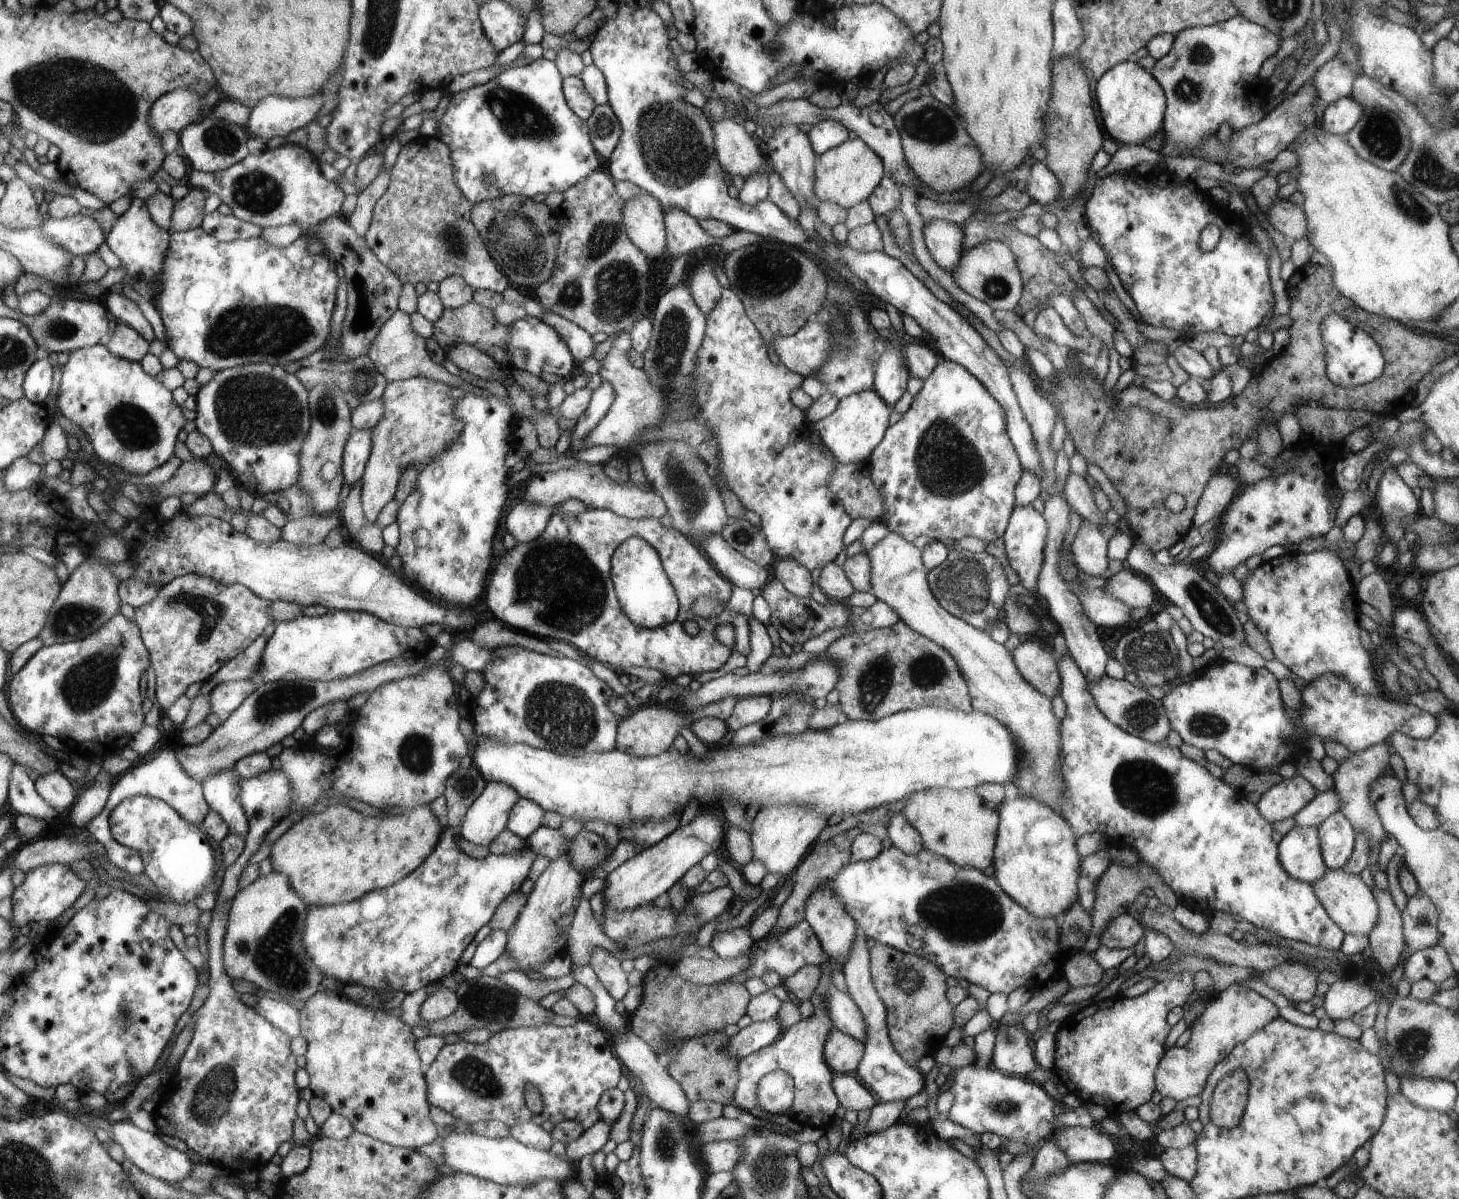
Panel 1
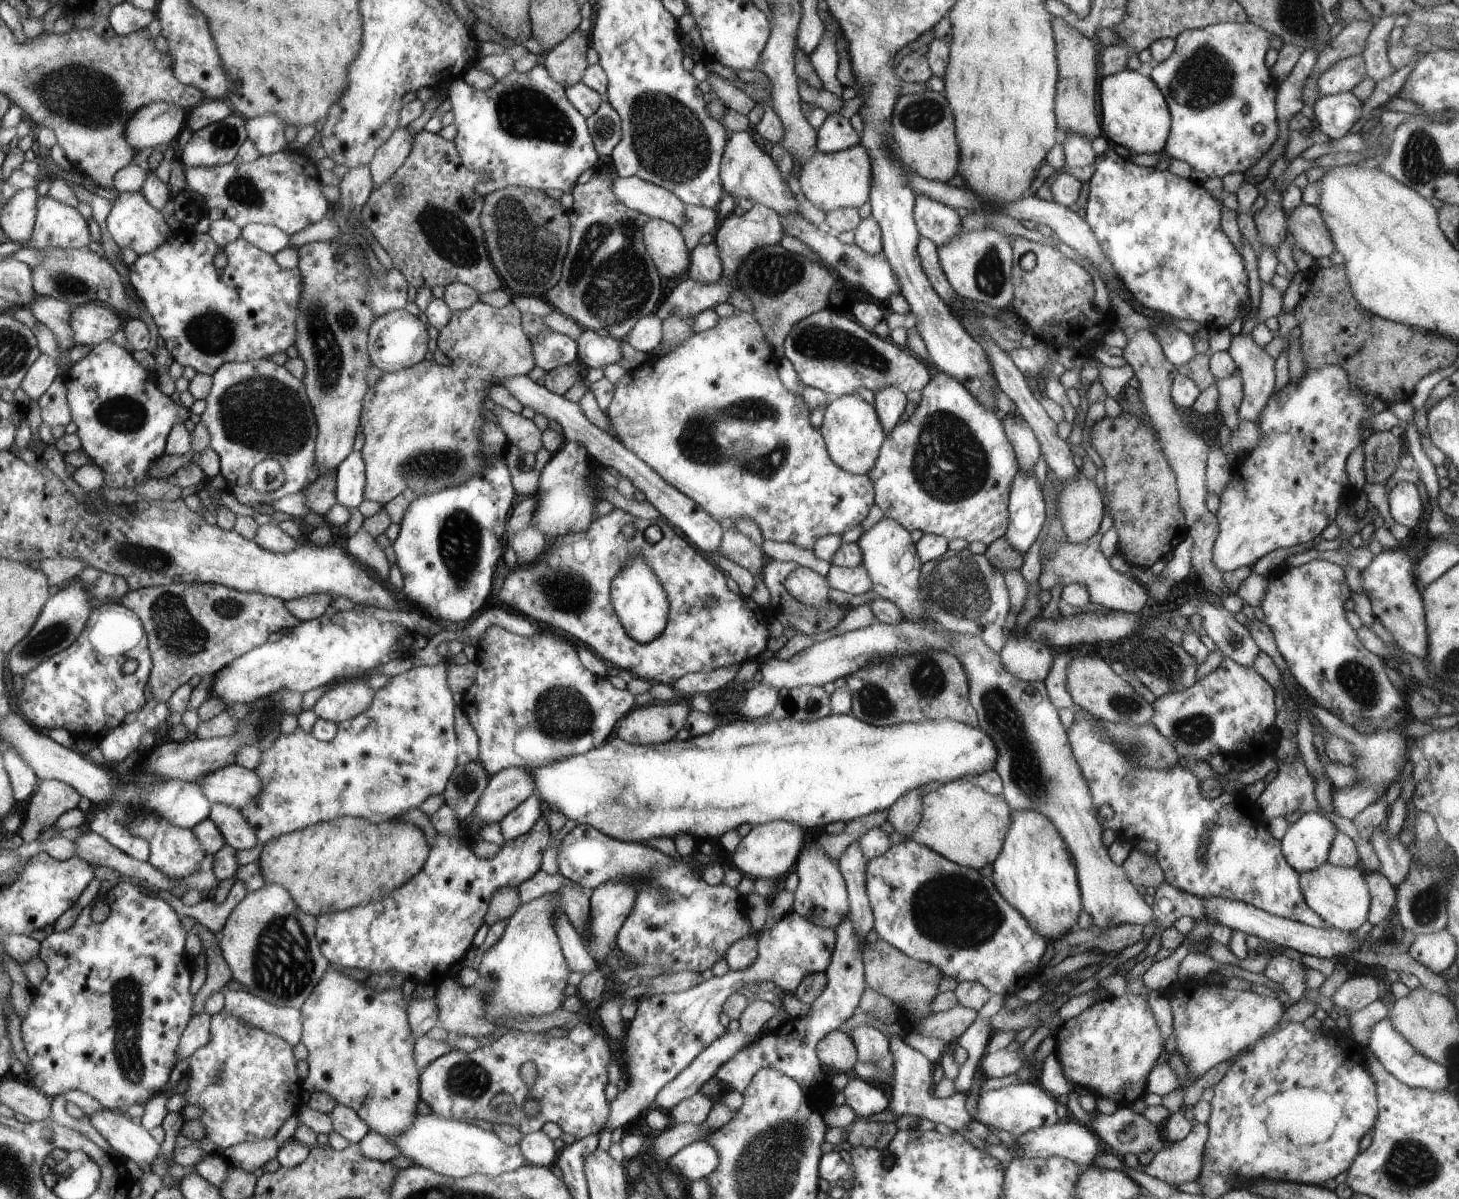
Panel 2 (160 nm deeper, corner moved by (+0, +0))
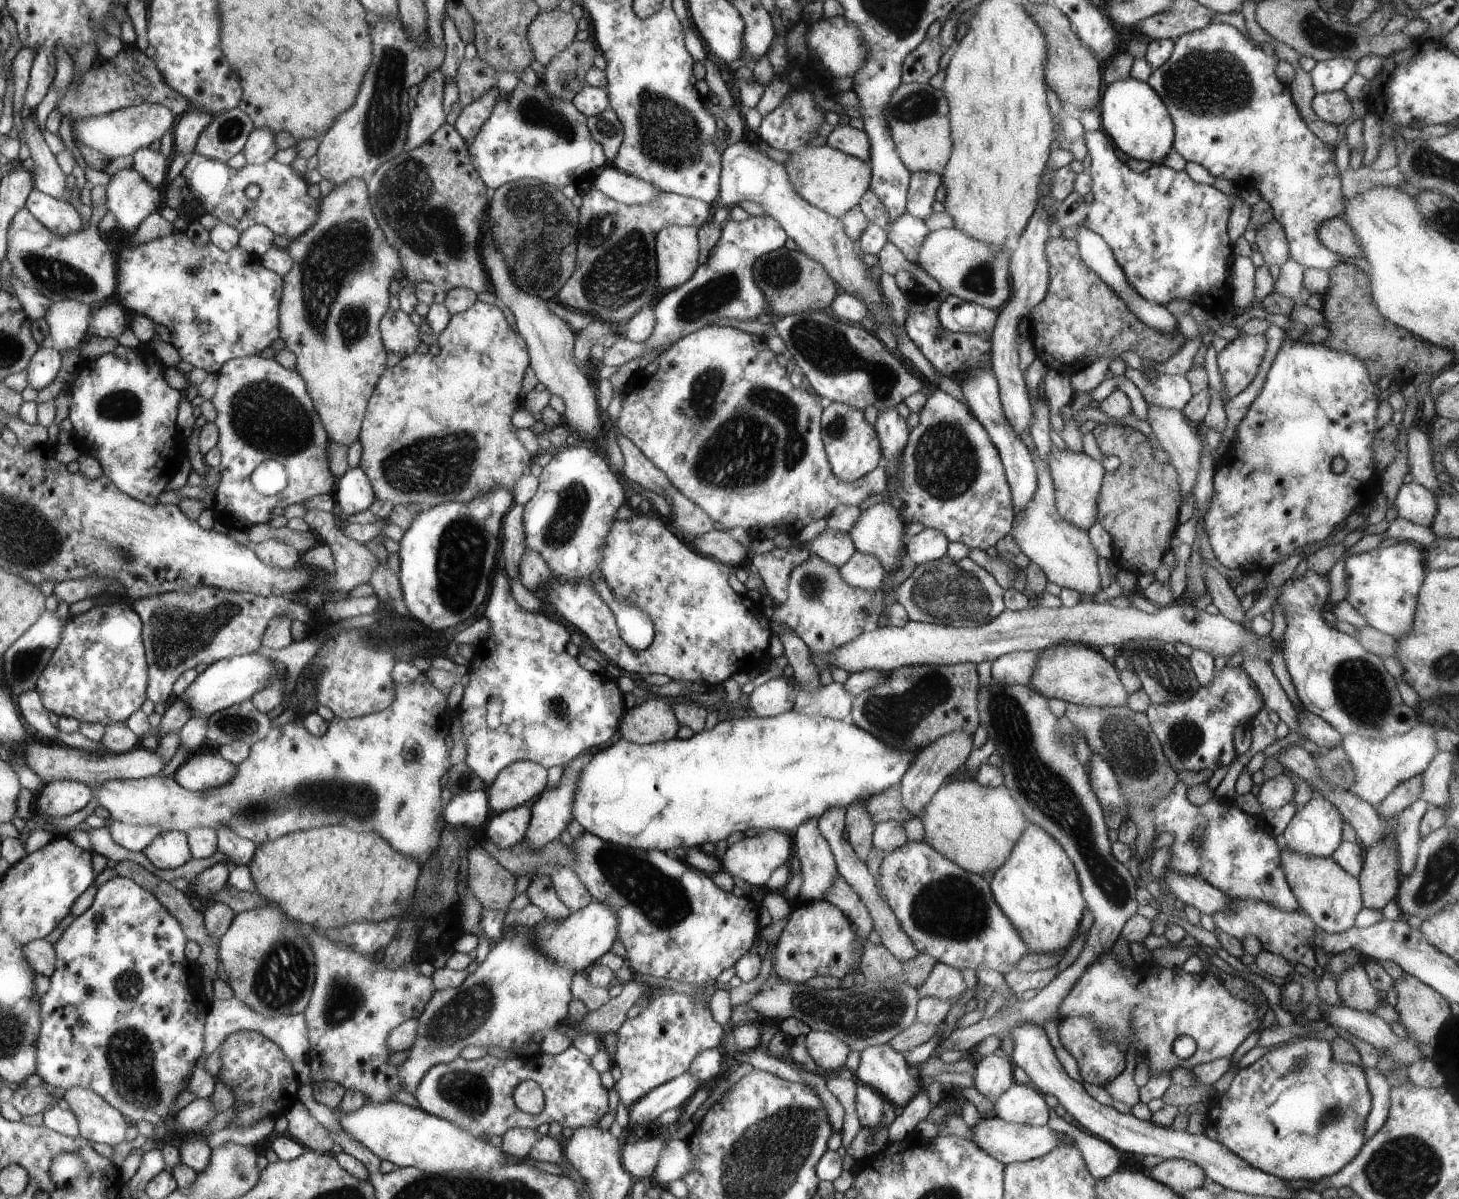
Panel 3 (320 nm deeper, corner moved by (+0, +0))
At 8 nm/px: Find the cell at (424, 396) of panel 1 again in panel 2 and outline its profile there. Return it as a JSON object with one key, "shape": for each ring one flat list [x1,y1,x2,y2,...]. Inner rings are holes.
{"shape":[[478,300,471,308,453,312,450,321,440,330,437,348,450,360,448,366,435,361,424,361,398,372,384,373,380,382,365,395,361,413,365,460,365,500,386,505,408,489,408,478,418,476,418,494,432,494,444,488,460,486,468,482,476,472,486,468,482,454,480,430,484,424,482,402,494,384,502,384,504,378,528,375,534,364,533,346,520,326,520,312,514,304,504,308,484,304]]}

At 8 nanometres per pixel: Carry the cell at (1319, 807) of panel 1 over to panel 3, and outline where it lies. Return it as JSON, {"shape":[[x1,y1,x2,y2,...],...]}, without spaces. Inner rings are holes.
{"shape":[[1420,721,1407,734,1388,737,1385,741,1370,740,1356,734,1344,736,1342,748,1354,768,1354,782,1350,792,1377,806,1382,803,1400,784,1422,775,1439,749,1436,747,1435,734,1438,728]]}

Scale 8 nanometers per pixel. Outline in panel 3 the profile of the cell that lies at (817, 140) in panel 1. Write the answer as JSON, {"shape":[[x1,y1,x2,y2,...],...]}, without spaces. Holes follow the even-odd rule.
{"shape":[[837,124,828,135,827,146,834,150,853,155,855,158,868,162,870,159,870,139,864,130,850,128,850,125]]}

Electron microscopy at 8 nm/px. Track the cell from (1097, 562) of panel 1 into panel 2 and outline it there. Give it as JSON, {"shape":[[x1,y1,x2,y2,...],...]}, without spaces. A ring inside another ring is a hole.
{"shape":[[1078,472,1072,480,1062,483,1058,510,1068,542,1084,544,1099,532,1105,515,1102,494,1094,478]]}

